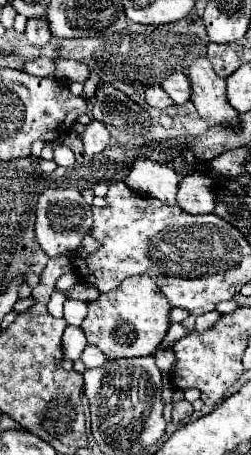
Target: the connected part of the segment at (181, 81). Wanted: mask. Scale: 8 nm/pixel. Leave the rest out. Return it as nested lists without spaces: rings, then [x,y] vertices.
[[[172,73],[160,85],[162,85],[162,89],[166,89],[166,93],[172,97],[172,101],[176,105],[184,105],[184,103],[190,101],[192,85],[190,85],[190,79],[184,73]]]

